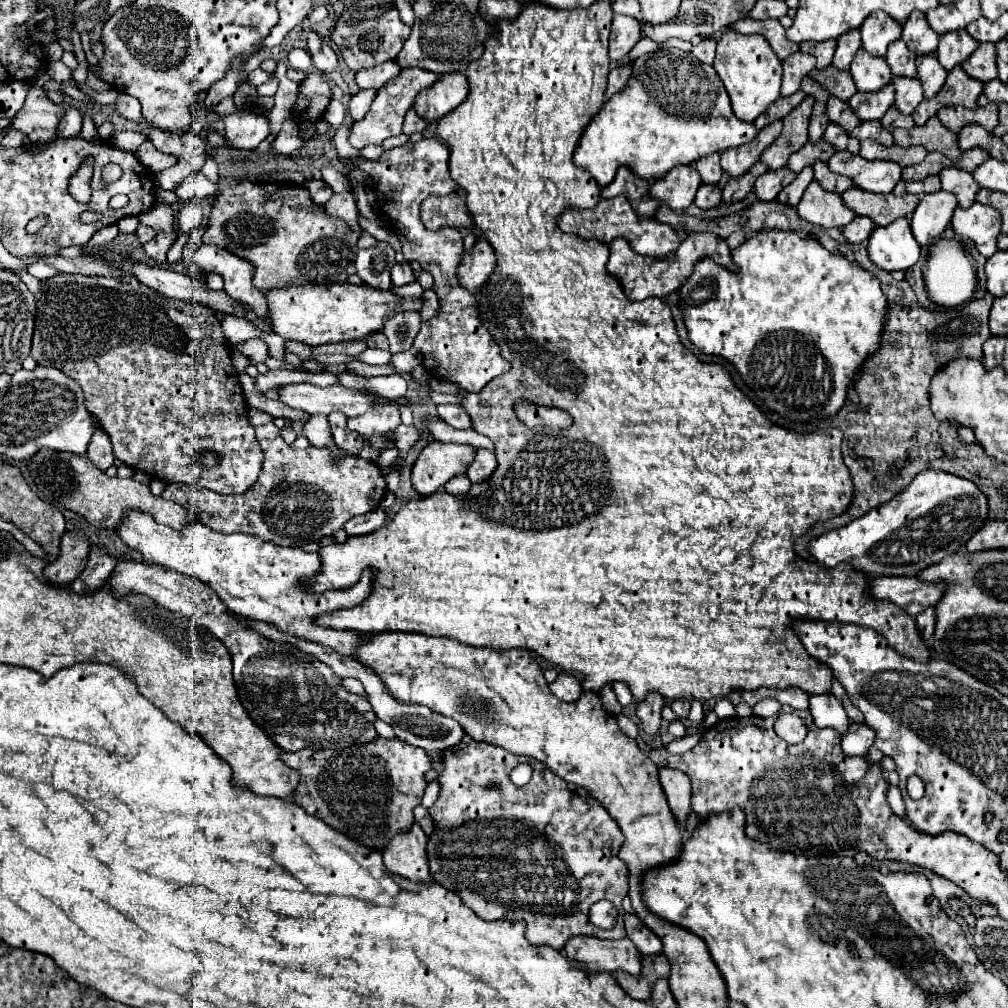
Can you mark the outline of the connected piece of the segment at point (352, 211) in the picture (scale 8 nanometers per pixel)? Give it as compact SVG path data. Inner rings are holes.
M350 191L346 193L334 193L330 197L330 201L326 201L324 211L330 217L340 217L346 221L346 225L350 225L350 229L354 229L356 233L360 233L360 225L358 225L358 207L356 207L356 199Z

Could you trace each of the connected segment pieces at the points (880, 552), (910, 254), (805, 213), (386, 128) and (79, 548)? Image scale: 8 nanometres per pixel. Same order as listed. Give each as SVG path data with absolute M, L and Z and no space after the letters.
M922 471L894 499L874 507L860 519L828 531L810 541L808 553L824 567L850 563L866 577L894 575L914 577L946 553L966 551L966 541L982 527L988 517L986 497L972 481L944 471Z
M908 219L874 229L868 239L868 257L884 271L906 271L920 259L920 245L910 233Z
M816 181L806 187L800 203L796 205L796 213L800 219L824 229L840 229L854 219L854 213L842 205L840 195L824 191Z
M406 67L406 69L402 69L396 79L388 81L384 87L378 89L378 95L374 97L374 101L372 101L370 111L366 113L366 117L364 117L362 121L358 121L358 123L352 123L350 145L356 147L356 149L362 149L362 147L366 147L366 145L382 145L384 139L388 139L388 137L392 137L392 135L398 135L400 129L402 129L404 115L406 115L406 111L414 105L416 95L418 95L422 89L432 87L438 79L440 79L438 73L422 71L422 69L418 69L418 67Z
M66 531L62 535L60 557L44 569L44 575L54 585L70 585L84 569L90 553L88 537L82 531Z

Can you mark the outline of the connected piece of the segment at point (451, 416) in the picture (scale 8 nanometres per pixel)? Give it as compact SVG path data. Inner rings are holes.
M438 405L438 415L442 417L442 421L446 421L450 427L456 429L468 429L470 425L470 415L460 407L460 405Z

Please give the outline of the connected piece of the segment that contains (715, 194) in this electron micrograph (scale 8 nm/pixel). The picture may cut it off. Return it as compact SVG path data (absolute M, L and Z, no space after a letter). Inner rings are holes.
M700 185L694 203L700 209L712 209L712 207L720 205L720 199L722 199L722 195L720 195L718 185Z

